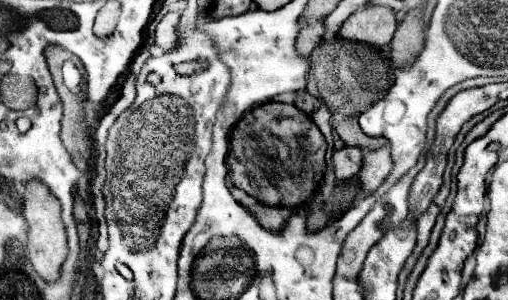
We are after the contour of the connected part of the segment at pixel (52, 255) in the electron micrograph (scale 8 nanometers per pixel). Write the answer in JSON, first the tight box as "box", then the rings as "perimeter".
{"box":[23,181,69,281],"perimeter":[[[29,181],[25,185],[25,207],[23,215],[29,223],[29,243],[27,243],[27,259],[31,261],[33,269],[45,279],[45,281],[59,281],[61,277],[61,267],[67,259],[69,247],[67,247],[67,233],[65,225],[61,221],[61,205],[47,193],[45,185],[39,185],[39,181]]]}

